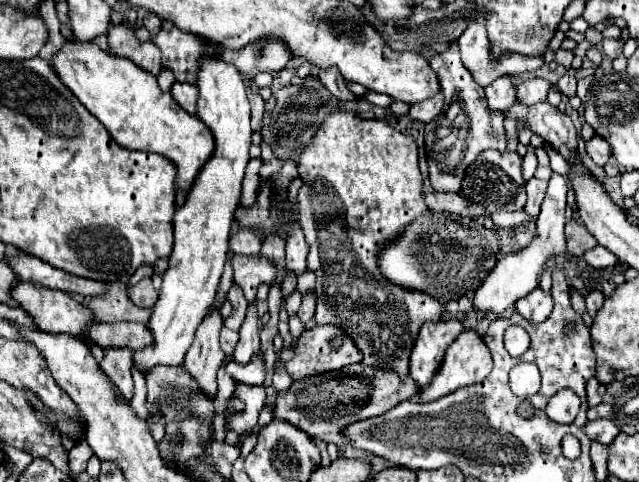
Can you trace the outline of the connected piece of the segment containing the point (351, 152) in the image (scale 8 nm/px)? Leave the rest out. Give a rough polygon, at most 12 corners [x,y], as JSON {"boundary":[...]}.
{"boundary":[[331,113],[299,157],[317,325],[409,375],[445,307],[377,253],[429,211],[415,141]]}

